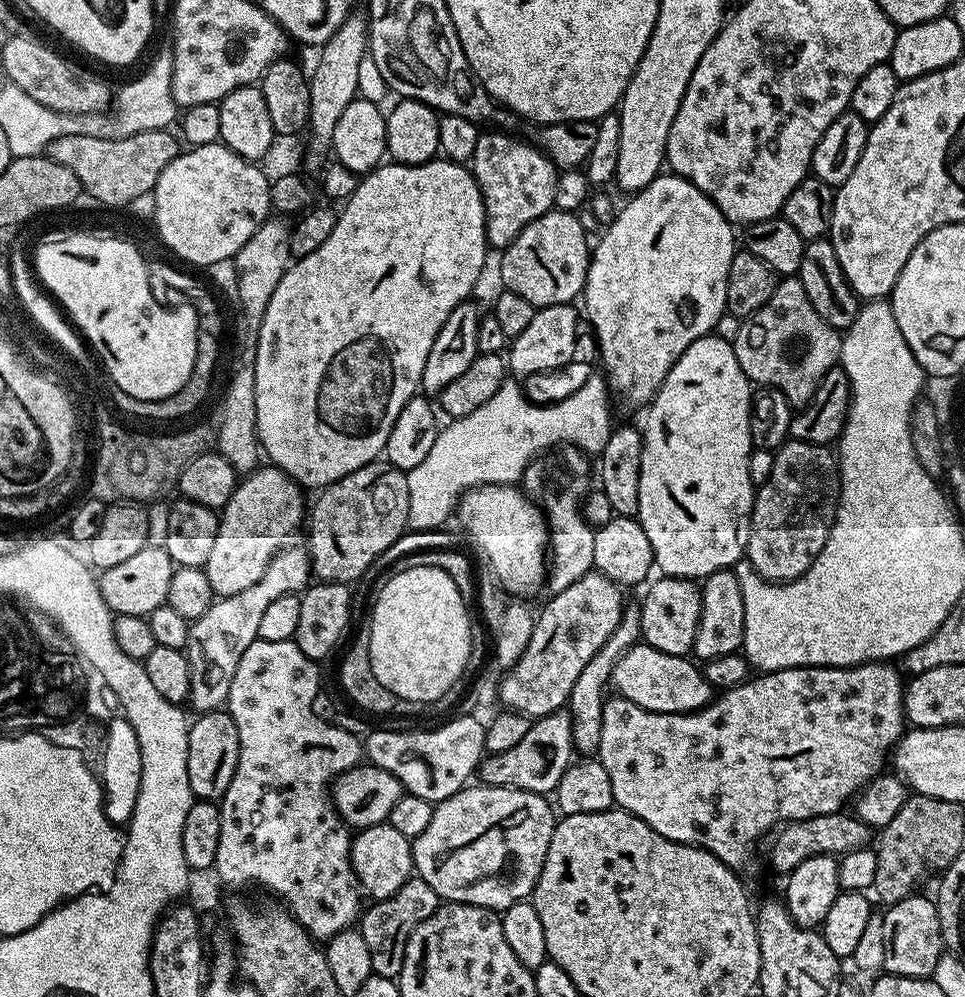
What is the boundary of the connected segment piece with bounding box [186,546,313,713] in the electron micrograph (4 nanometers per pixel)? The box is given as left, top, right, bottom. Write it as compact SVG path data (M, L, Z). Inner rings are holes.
M285 546L266 566L266 574L250 590L242 594L221 596L202 614L202 618L188 625L188 646L186 655L190 662L190 694L187 703L196 707L197 713L215 712L223 709L228 702L230 682L234 682L234 670L246 646L258 639L258 625L262 623L262 614L270 607L274 598L294 596L303 593L309 587L312 575L312 561L308 559L307 547L292 548Z

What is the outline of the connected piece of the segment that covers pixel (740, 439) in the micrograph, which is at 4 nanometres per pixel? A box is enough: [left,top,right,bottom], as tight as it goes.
[638,334,754,581]

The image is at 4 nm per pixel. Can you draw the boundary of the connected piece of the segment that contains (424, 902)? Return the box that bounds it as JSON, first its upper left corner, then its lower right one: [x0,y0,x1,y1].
[358,878,442,980]

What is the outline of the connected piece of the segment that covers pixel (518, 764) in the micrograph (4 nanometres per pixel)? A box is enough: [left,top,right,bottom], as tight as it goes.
[478,710,573,794]

